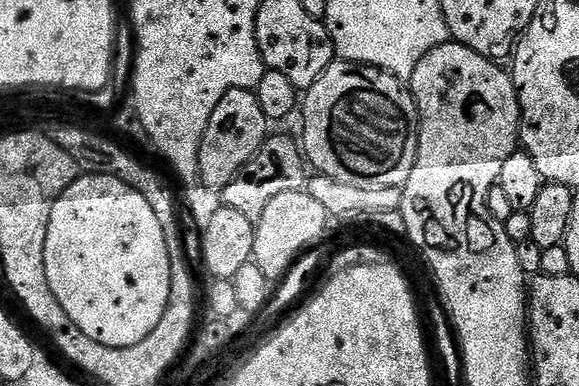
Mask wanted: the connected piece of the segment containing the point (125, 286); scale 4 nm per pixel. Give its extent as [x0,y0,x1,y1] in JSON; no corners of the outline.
[44,174,170,347]

